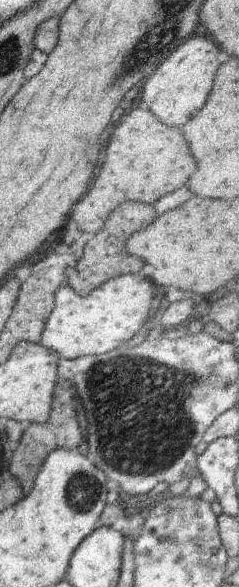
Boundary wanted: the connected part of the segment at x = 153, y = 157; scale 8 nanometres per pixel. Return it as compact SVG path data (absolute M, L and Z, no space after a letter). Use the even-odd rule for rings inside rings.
M136 108L128 118L114 128L114 138L106 148L106 162L98 176L96 188L82 200L74 204L70 218L72 225L87 236L93 236L105 226L107 216L124 201L154 202L162 194L182 188L188 178L196 172L196 162L190 148L178 128L166 126L148 110Z

